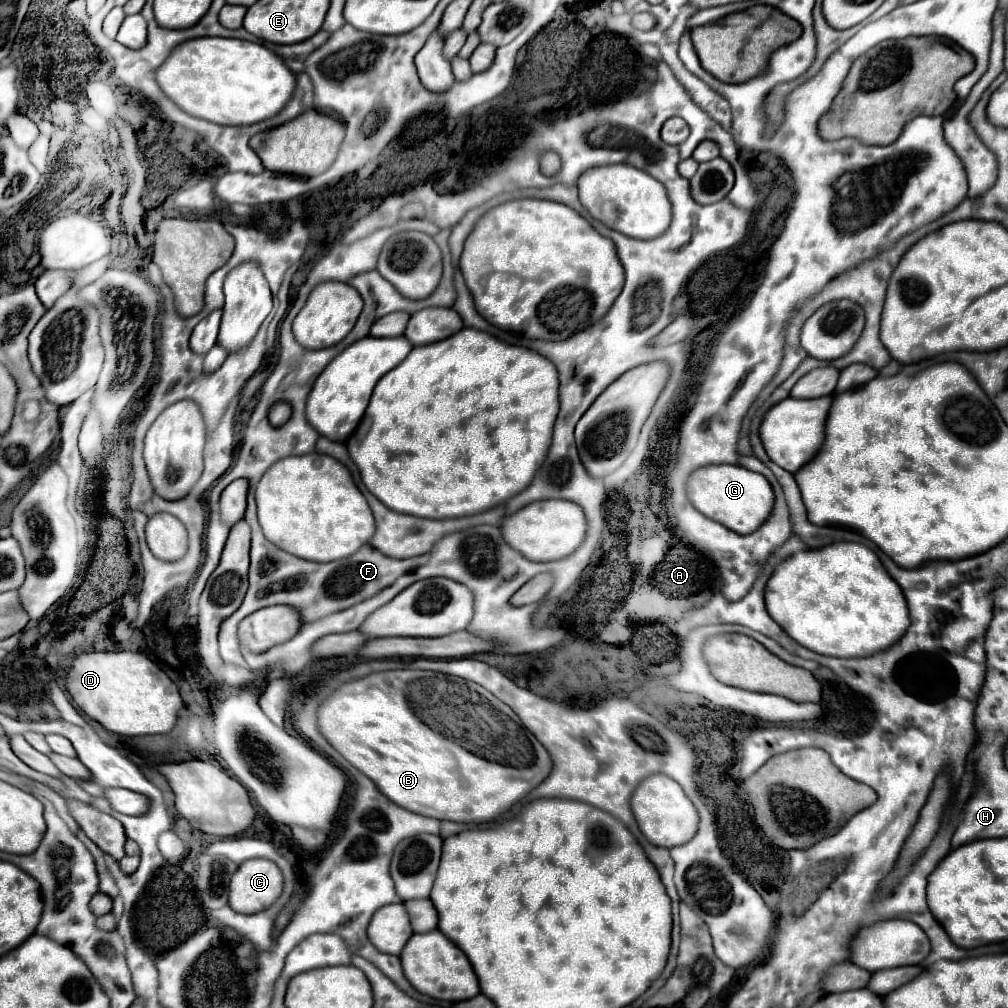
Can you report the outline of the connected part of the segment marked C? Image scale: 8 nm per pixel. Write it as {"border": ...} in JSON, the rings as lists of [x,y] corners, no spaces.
{"border":[[[264,858],[246,860],[232,876],[228,904],[238,914],[258,914],[280,898],[282,888],[284,878],[274,862]]]}

